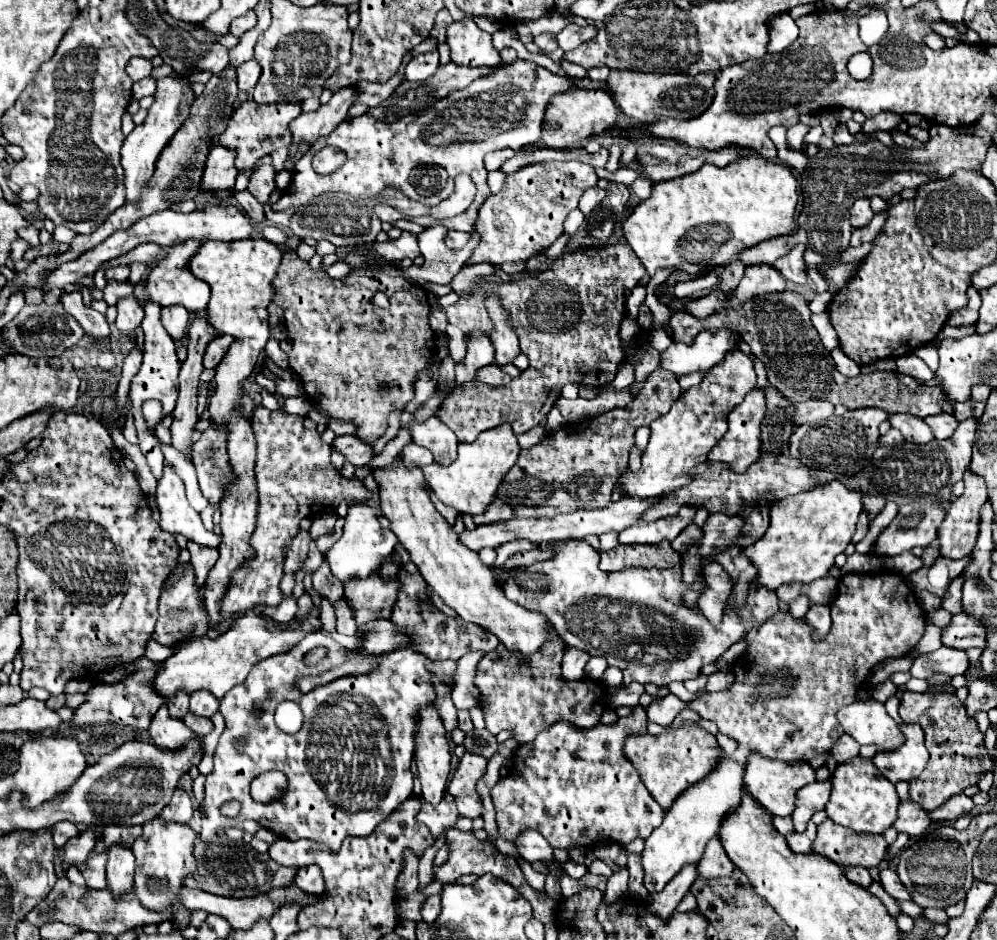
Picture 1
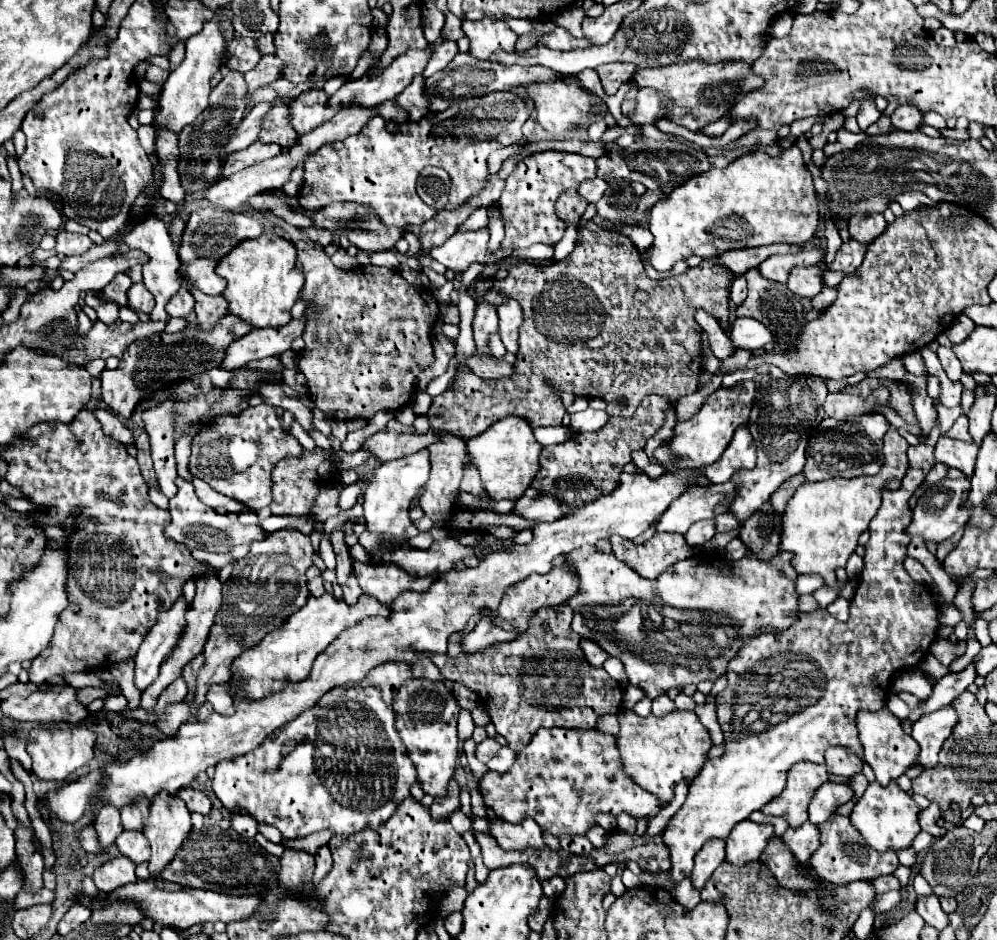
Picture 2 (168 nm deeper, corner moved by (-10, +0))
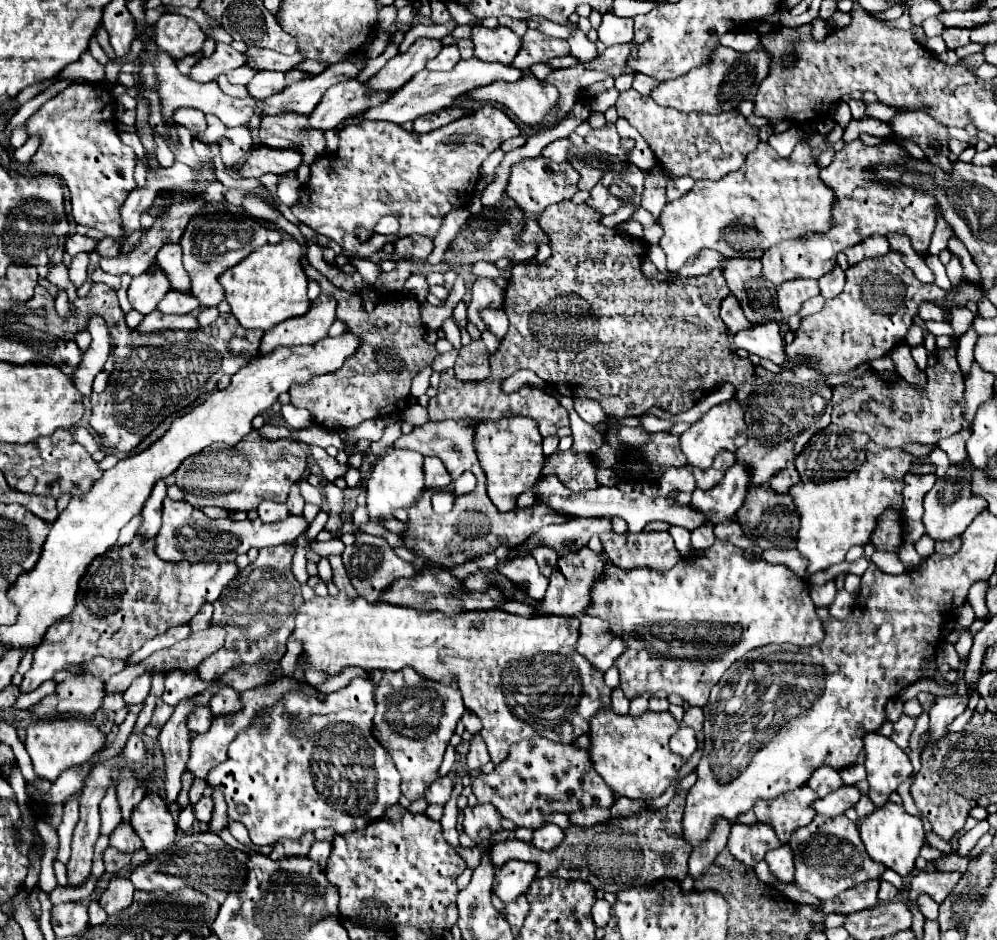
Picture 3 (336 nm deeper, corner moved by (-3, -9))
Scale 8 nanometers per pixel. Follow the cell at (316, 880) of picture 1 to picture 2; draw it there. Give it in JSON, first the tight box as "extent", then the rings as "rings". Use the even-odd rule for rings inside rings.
{"extent":[313,845,331,885],"rings":[[[323,845],[315,853],[315,875],[313,875],[313,881],[319,885],[321,879],[329,873],[329,869],[331,869],[331,853],[329,853],[329,847]]]}

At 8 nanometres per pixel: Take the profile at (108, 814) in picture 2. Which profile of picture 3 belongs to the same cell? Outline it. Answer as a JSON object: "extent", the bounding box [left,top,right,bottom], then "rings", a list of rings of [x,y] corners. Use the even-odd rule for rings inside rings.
{"extent":[100,786,122,836],"rings":[[[112,786],[100,804],[100,816],[102,816],[102,826],[100,826],[102,836],[110,836],[122,822],[122,816],[118,810],[118,800],[116,800],[116,790]]]}

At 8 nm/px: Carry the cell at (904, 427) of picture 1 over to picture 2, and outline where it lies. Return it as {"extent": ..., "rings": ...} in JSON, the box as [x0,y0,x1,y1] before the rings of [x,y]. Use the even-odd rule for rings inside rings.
{"extent":[935,437,979,479],"rings":[[[939,437],[939,443],[935,447],[937,461],[943,461],[949,467],[957,467],[969,479],[973,477],[977,453],[979,453],[979,447],[975,443],[963,443],[949,437]]]}

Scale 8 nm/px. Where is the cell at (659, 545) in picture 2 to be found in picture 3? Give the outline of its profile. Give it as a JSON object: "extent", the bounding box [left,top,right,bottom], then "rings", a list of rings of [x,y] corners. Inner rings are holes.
{"extent":[600,532,682,572],"rings":[[[640,532],[626,534],[626,538],[618,534],[606,534],[606,538],[600,540],[610,562],[622,570],[652,568],[666,572],[682,560],[682,554],[676,550],[668,532]]]}

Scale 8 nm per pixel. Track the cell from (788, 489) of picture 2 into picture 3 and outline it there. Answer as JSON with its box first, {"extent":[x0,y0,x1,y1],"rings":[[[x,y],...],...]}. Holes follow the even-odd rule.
{"extent":[770,464,800,494],"rings":[[[790,464],[786,470],[778,472],[778,474],[776,474],[776,478],[772,478],[770,488],[772,488],[776,494],[786,494],[786,492],[788,492],[788,488],[790,488],[790,486],[794,486],[794,484],[798,484],[798,482],[800,482],[798,472],[796,472],[794,464]]]}

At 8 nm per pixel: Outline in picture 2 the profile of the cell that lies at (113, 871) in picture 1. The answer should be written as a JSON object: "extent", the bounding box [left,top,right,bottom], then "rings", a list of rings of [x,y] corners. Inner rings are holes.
{"extent":[115,831,149,865],"rings":[[[123,831],[121,837],[117,837],[115,845],[127,859],[137,865],[149,861],[149,843],[141,831]]]}

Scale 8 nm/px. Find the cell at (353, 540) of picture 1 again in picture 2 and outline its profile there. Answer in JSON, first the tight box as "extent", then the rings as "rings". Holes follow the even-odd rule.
{"extent":[363,449,429,535],"rings":[[[421,449],[417,453],[405,455],[397,461],[385,461],[375,467],[373,477],[369,479],[369,485],[363,493],[365,503],[365,525],[371,531],[391,531],[395,535],[407,535],[407,529],[411,527],[409,519],[409,505],[419,495],[421,487],[429,479],[429,451]]]}

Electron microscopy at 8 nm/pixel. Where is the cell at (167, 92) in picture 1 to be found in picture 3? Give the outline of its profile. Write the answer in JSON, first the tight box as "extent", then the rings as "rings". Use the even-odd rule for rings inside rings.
{"extent":[174,108,206,132],"rings":[[[178,108],[174,112],[174,120],[188,128],[190,132],[204,132],[206,130],[206,118],[202,110],[190,110],[190,108]]]}

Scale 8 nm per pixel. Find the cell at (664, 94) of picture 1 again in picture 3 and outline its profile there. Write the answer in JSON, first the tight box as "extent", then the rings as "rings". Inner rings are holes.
{"extent":[650,46,770,114],"rings":[[[718,46],[718,50],[714,50],[714,58],[708,66],[694,68],[688,74],[682,74],[674,80],[660,82],[650,92],[650,98],[656,104],[670,106],[680,112],[722,114],[722,112],[734,110],[742,100],[756,98],[756,90],[758,90],[762,78],[766,78],[766,74],[768,74],[768,62],[770,62],[770,54],[766,54],[766,48],[760,46],[758,50],[744,54],[744,70],[742,70],[742,54],[732,48]]]}

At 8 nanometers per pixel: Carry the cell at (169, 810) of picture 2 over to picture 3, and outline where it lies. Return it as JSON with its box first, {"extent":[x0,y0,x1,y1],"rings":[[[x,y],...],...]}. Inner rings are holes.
{"extent":[132,792,178,856],"rings":[[[148,792],[134,808],[132,828],[140,836],[148,856],[164,852],[174,842],[178,830],[166,800],[156,792]]]}

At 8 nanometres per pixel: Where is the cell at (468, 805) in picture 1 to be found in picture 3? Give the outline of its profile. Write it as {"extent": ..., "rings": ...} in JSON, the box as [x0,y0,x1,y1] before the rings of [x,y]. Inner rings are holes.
{"extent":[466,734,490,770],"rings":[[[476,734],[476,736],[472,738],[472,742],[470,742],[470,752],[468,752],[466,760],[468,760],[468,768],[470,768],[470,770],[478,770],[478,768],[482,768],[486,762],[490,762],[488,748],[486,748],[486,744],[482,742],[482,738],[480,738],[478,734]]]}

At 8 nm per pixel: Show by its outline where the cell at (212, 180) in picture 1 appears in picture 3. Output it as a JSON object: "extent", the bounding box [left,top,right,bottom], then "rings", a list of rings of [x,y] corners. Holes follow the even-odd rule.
{"extent":[238,146,302,178],"rings":[[[254,146],[248,152],[248,158],[238,166],[238,176],[242,178],[260,178],[264,174],[284,174],[294,172],[302,162],[302,156],[288,148],[268,148]]]}

